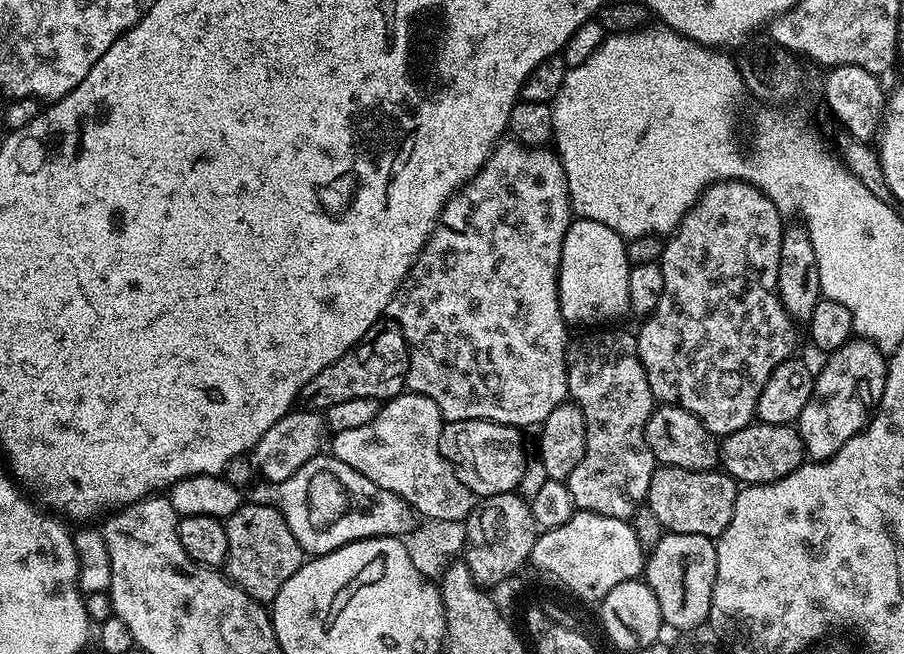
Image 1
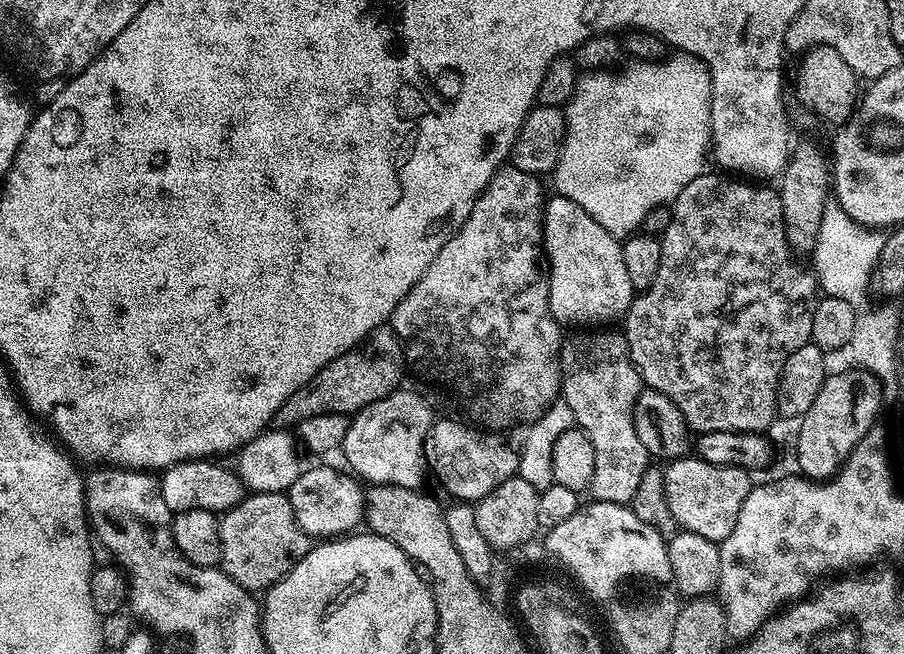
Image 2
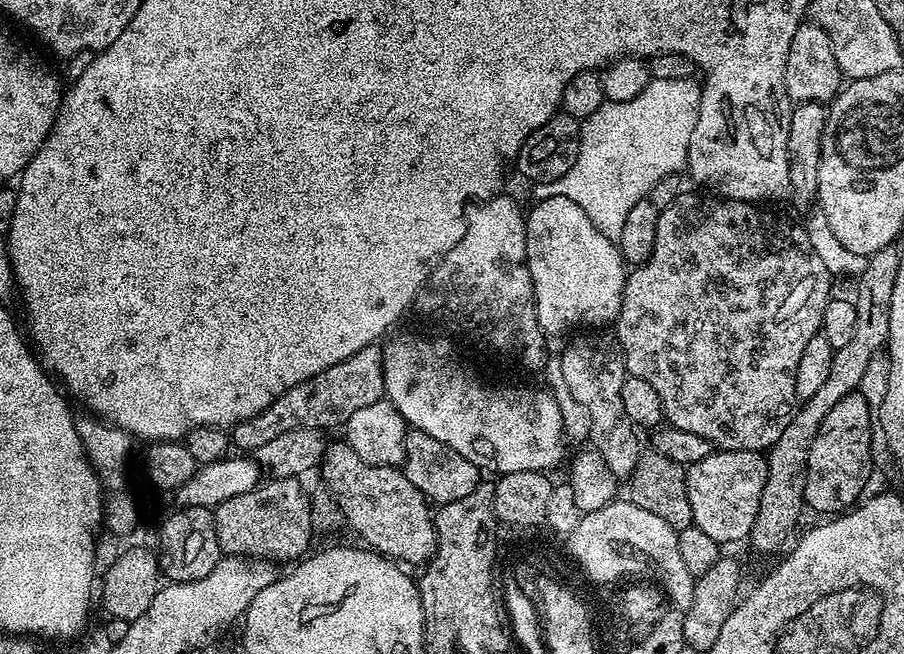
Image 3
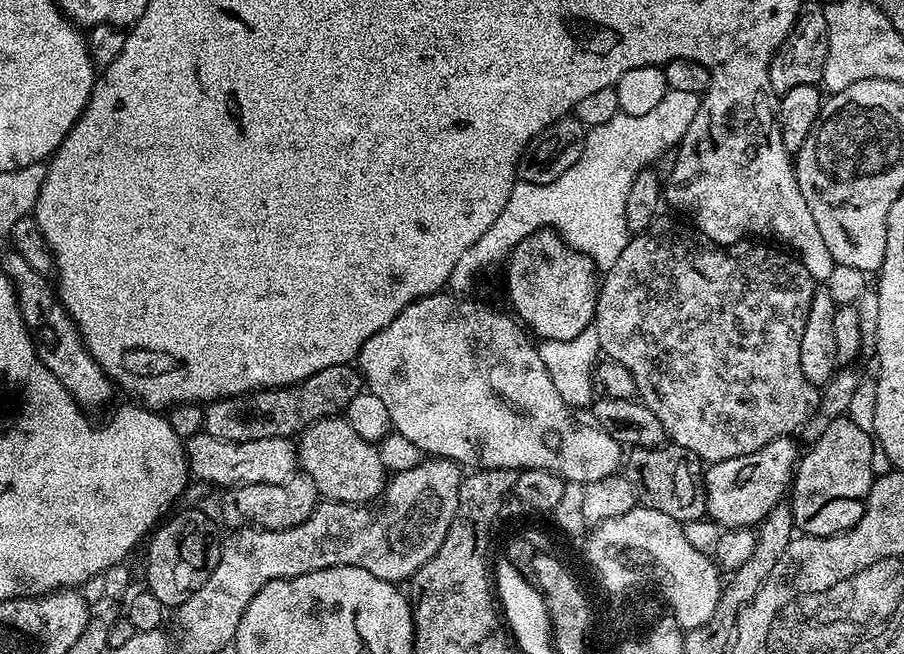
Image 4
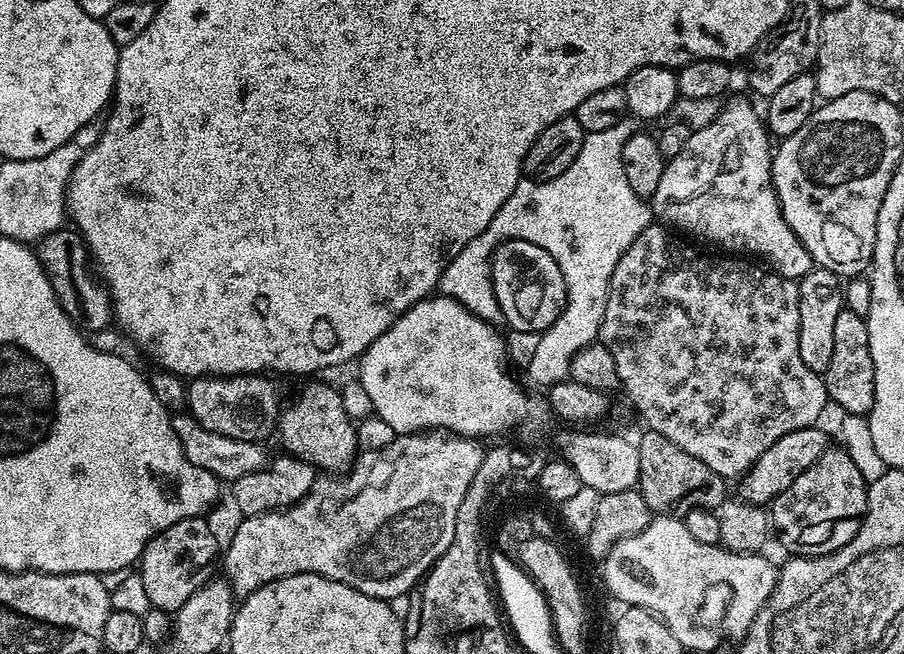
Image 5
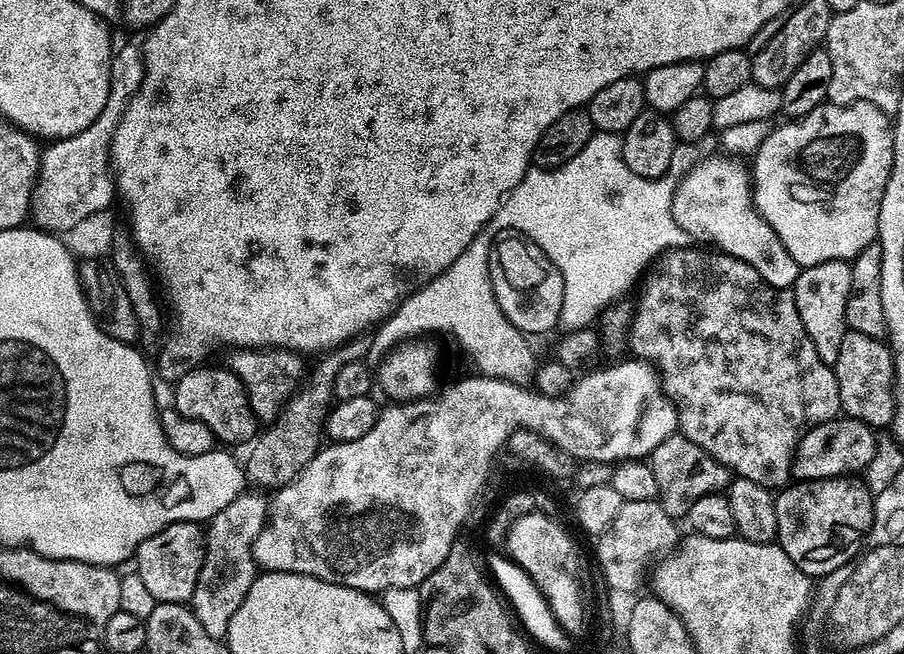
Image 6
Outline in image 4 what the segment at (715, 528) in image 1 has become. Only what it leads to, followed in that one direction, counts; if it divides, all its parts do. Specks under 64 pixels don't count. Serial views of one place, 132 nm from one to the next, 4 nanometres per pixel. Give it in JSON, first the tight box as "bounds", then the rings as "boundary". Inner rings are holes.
{"bounds":[704,435,798,529],"boundary":[[[791,435],[766,442],[754,454],[726,458],[717,464],[708,464],[704,470],[704,497],[708,503],[707,515],[721,528],[755,529],[776,504],[785,499],[798,463],[798,451]]]}

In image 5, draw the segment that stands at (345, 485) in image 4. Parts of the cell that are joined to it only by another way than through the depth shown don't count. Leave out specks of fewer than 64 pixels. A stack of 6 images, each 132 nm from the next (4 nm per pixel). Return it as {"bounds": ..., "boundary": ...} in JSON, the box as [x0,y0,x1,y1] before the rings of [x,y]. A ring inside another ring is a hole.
{"bounds":[278,378,358,473],"boundary":[[[312,378],[308,382],[297,394],[296,401],[281,411],[278,437],[284,443],[283,451],[305,460],[321,473],[343,473],[352,467],[358,455],[356,424],[342,407],[342,398],[335,387],[332,389],[330,385],[323,384],[320,378]]]}

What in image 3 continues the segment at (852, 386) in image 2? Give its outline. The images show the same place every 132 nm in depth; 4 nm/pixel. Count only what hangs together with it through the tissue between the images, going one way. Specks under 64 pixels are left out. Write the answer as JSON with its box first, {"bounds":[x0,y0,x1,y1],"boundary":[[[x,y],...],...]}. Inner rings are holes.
{"bounds":[804,390,874,514],"boundary":[[[858,390],[846,394],[840,402],[830,407],[808,448],[804,502],[809,509],[812,507],[816,512],[828,512],[824,514],[840,514],[861,499],[860,491],[872,468],[873,427],[874,413],[868,409],[866,398],[862,398]]]}

